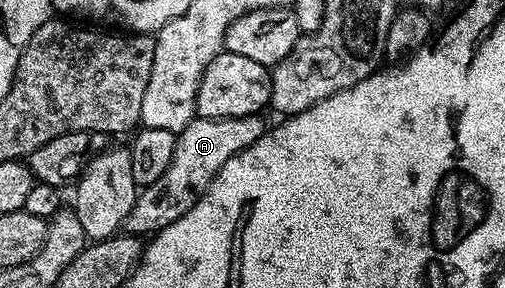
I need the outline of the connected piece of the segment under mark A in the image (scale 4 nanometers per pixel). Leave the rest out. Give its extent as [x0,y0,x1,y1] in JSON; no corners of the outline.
[123,115,266,237]

